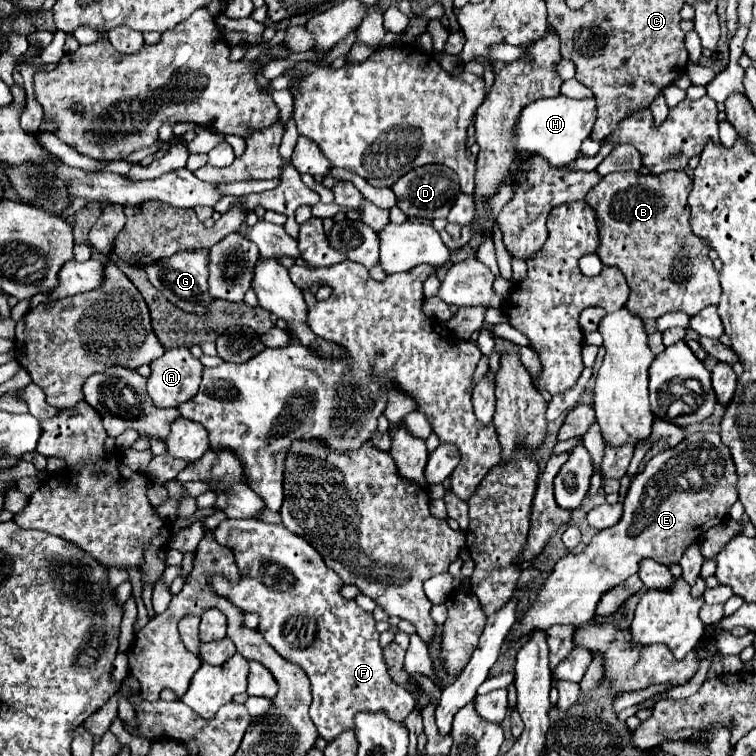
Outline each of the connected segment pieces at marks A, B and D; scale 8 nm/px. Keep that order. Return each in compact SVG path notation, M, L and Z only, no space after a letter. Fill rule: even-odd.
M187 348L167 350L151 364L147 394L157 408L179 406L197 394L201 372L201 362Z
M631 170L603 176L587 194L587 204L597 214L597 254L605 266L615 266L623 272L631 288L625 308L643 320L659 318L673 310L695 316L703 308L719 304L719 274L707 256L709 246L691 232L689 224L687 196L691 188L693 180L683 170L661 176Z
M431 164L431 166L421 166L415 168L411 172L407 172L405 176L401 176L391 190L397 196L397 206L407 214L407 216L421 216L421 218L447 218L455 196L459 194L459 184L457 184L457 174L453 170L449 170L447 166L439 166L439 164Z

